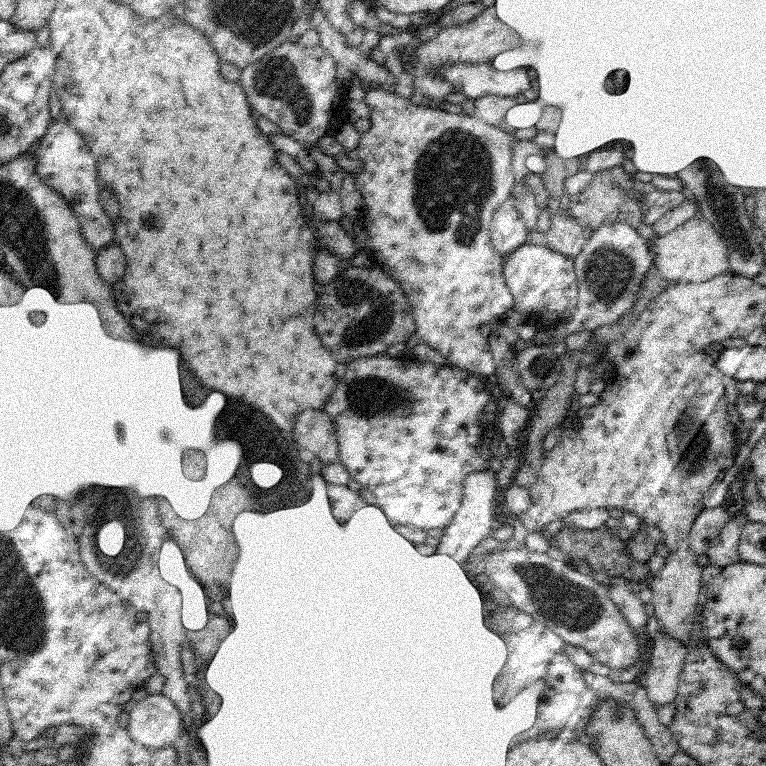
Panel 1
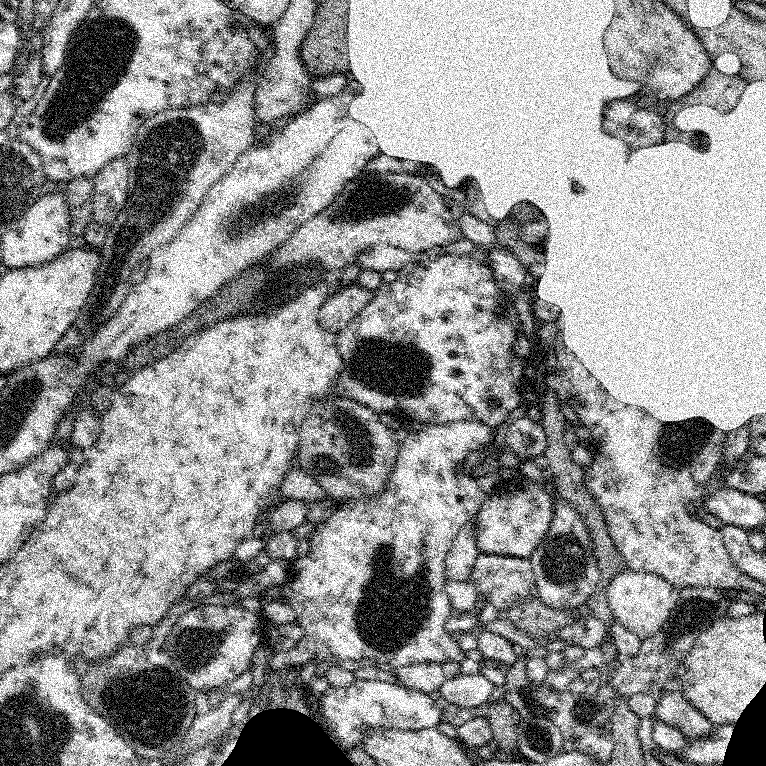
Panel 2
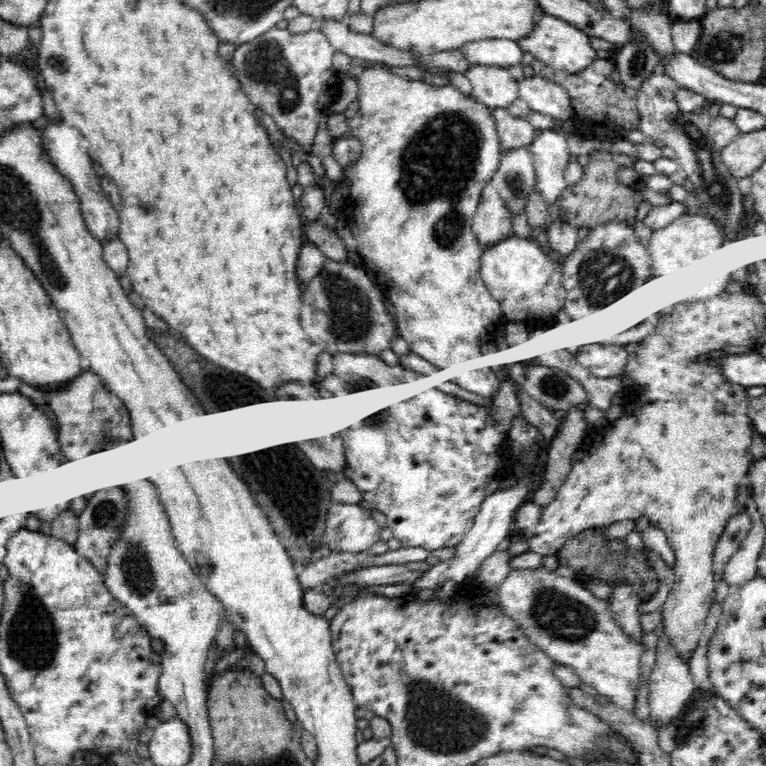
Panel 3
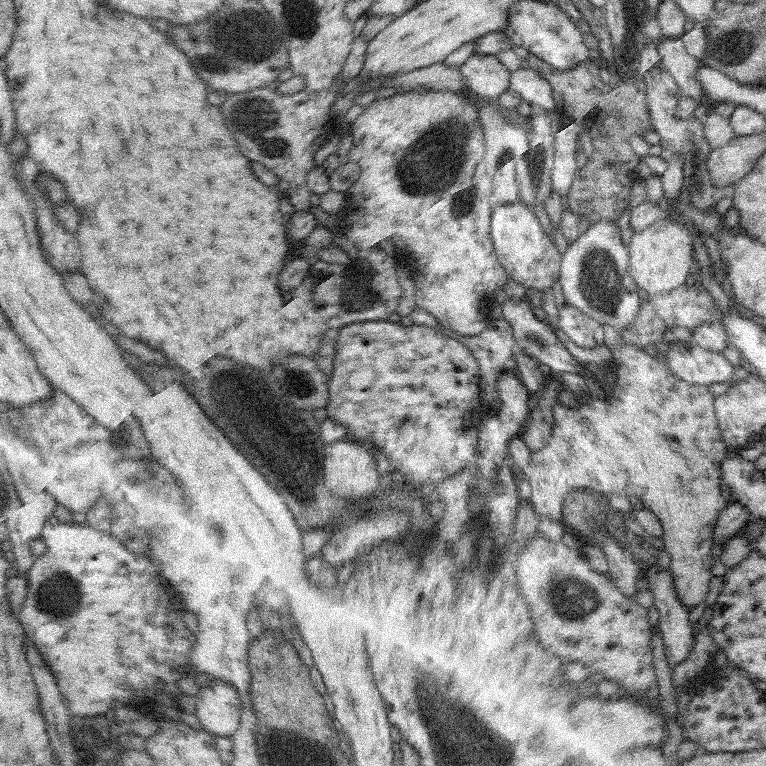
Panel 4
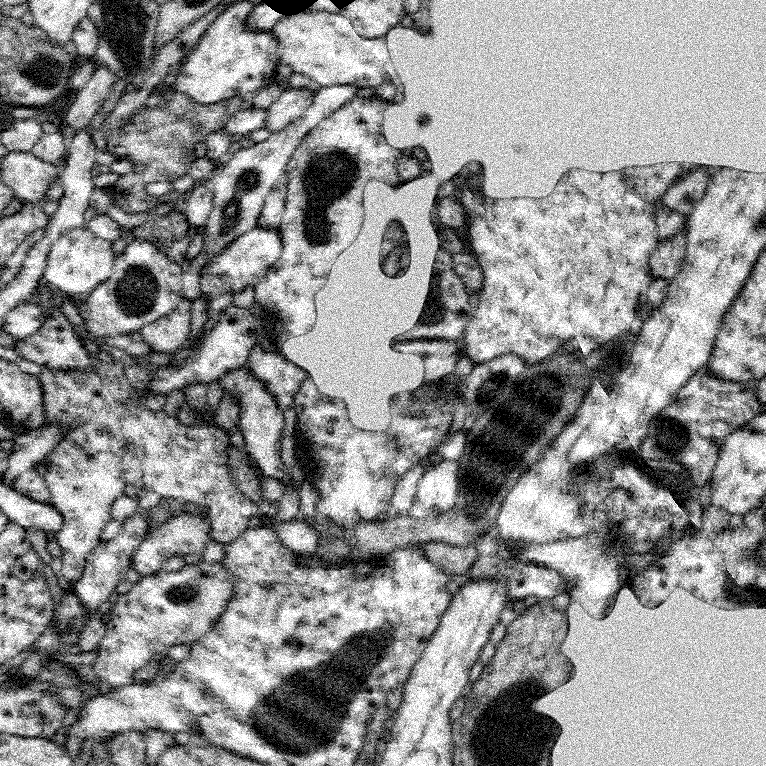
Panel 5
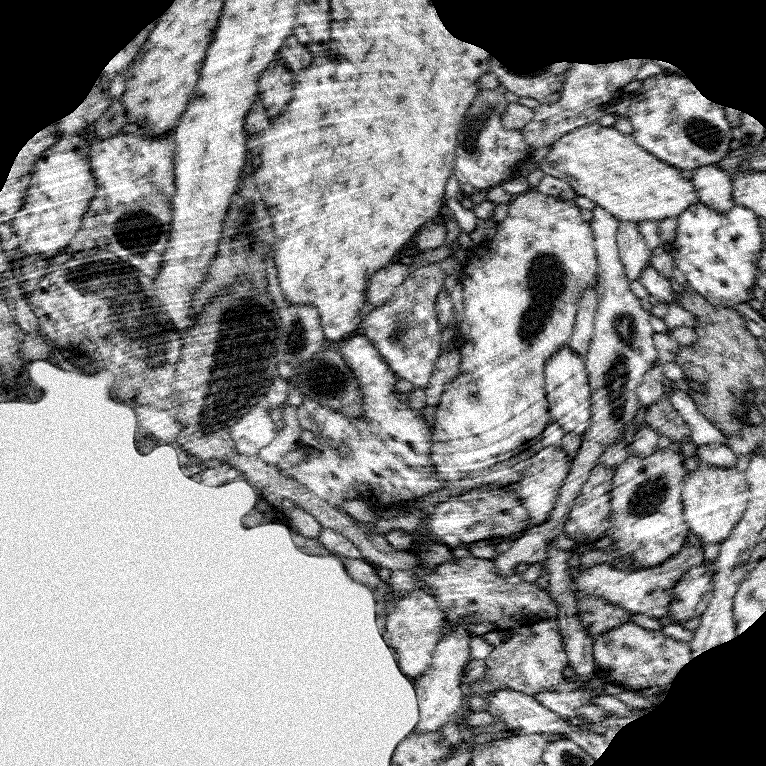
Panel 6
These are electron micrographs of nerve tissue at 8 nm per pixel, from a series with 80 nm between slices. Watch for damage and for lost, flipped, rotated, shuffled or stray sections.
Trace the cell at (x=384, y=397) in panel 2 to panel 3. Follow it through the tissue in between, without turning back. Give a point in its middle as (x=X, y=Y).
(x=428, y=459)

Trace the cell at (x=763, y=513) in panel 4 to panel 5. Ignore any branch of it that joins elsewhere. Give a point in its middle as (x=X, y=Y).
(x=30, y=448)

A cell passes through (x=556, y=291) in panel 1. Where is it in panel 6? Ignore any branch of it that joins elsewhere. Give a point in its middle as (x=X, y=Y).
(x=569, y=398)

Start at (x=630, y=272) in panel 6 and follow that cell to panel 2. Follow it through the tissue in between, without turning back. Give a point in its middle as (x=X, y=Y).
(x=425, y=677)

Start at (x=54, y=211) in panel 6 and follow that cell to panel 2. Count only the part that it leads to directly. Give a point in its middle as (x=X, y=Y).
(x=42, y=234)

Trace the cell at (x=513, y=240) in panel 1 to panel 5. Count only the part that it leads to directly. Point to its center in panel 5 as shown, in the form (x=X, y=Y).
(x=272, y=211)

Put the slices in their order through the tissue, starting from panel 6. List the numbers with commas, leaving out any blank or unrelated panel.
6, 5, 4, 3, 1, 2

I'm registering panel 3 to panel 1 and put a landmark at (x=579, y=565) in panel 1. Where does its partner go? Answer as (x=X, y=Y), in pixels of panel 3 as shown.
(x=586, y=582)

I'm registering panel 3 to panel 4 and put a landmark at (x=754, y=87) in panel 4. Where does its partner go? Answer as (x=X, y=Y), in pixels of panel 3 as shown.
(x=748, y=87)

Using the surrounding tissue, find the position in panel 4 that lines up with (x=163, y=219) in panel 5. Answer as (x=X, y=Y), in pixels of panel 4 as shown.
(x=592, y=200)

